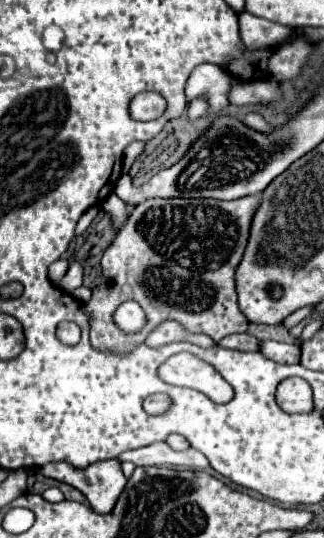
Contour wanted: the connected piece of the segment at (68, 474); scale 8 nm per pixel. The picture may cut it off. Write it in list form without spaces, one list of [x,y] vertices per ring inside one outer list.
[[[117,459],[93,463],[85,471],[75,471],[69,463],[47,463],[47,467],[41,467],[41,473],[79,489],[87,497],[91,509],[101,515],[113,511],[127,483]]]

